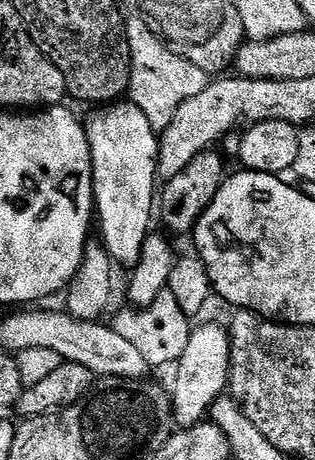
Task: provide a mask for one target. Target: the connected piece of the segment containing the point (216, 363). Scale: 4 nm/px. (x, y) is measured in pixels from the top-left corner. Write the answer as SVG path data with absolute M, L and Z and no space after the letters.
M218 324L195 327L188 338L188 346L176 363L178 373L172 388L174 423L179 429L195 428L207 419L211 406L227 391L230 379L230 333Z

